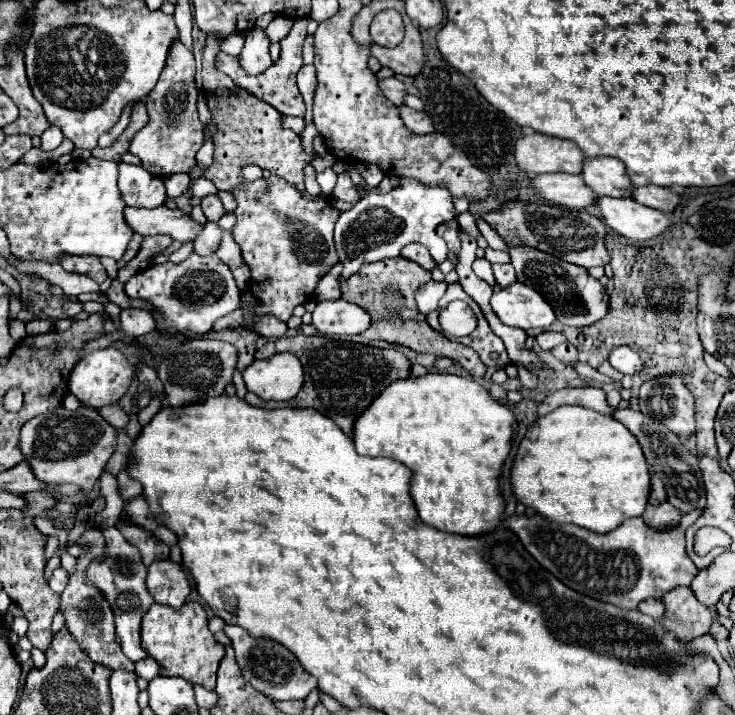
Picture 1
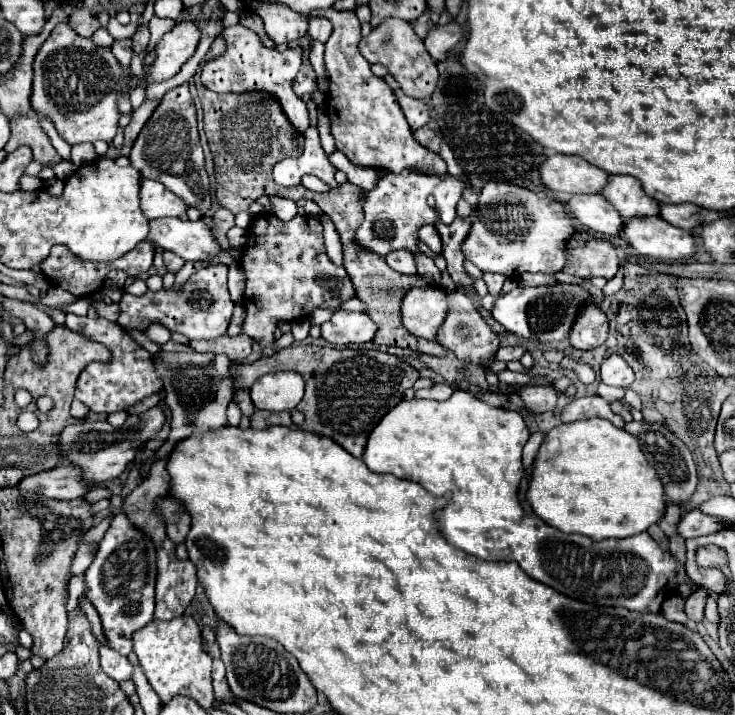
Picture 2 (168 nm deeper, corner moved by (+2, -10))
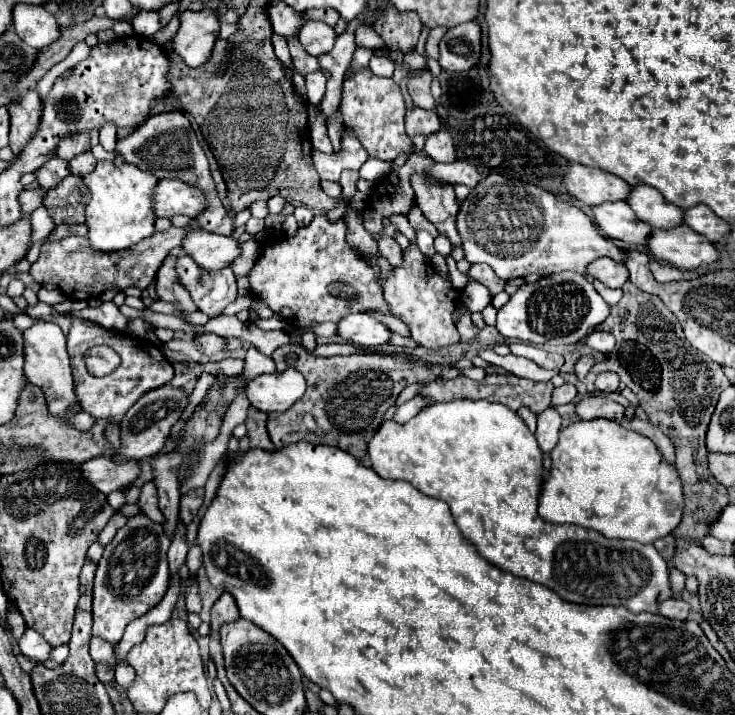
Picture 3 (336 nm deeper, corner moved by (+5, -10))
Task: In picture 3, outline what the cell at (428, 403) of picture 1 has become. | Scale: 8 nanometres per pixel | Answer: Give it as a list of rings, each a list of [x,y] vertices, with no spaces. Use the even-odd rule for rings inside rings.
[[[453,400],[445,404],[435,402],[423,408],[415,418],[411,418],[411,422],[405,422],[403,426],[399,426],[399,422],[393,418],[385,420],[371,438],[367,454],[371,458],[371,468],[381,478],[407,480],[421,494],[447,502],[457,528],[485,560],[493,562],[501,570],[509,570],[519,578],[527,578],[551,588],[567,602],[625,606],[637,614],[657,612],[659,604],[671,596],[669,566],[653,544],[609,540],[595,530],[575,524],[549,524],[537,514],[543,454],[523,418],[503,404],[491,404],[487,400]]]

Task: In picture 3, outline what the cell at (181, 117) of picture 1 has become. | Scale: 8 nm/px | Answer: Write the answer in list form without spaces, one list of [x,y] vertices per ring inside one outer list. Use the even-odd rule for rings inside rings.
[[[173,110],[167,114],[153,116],[151,120],[141,124],[137,130],[133,130],[127,138],[117,140],[115,152],[123,154],[129,164],[135,164],[141,170],[147,170],[147,172],[155,174],[157,178],[179,178],[179,180],[203,190],[203,196],[207,198],[207,210],[203,210],[203,214],[195,216],[199,226],[203,230],[223,234],[223,236],[229,236],[233,232],[231,216],[217,196],[207,156],[205,156],[199,140],[195,138],[195,132],[191,130],[189,118],[183,112]]]

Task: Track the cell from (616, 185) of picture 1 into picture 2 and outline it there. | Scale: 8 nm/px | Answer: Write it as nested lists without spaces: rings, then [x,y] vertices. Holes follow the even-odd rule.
[[[610,176],[602,194],[616,206],[616,210],[620,210],[622,218],[626,220],[660,214],[660,202],[650,198],[642,184],[632,176]]]

